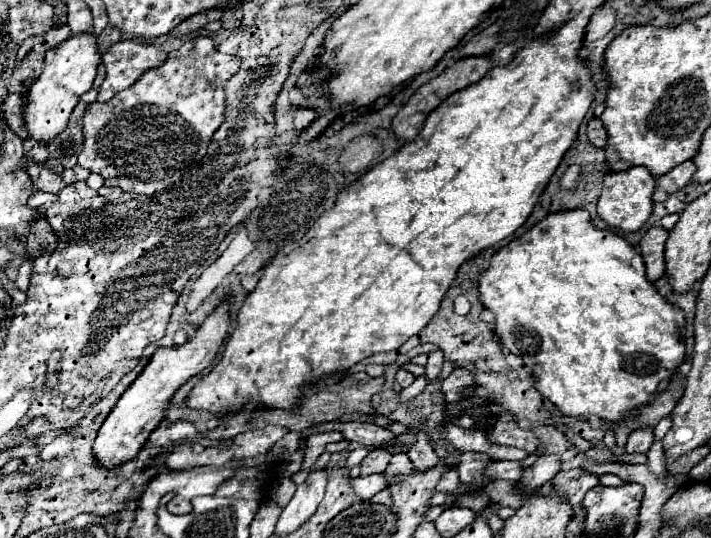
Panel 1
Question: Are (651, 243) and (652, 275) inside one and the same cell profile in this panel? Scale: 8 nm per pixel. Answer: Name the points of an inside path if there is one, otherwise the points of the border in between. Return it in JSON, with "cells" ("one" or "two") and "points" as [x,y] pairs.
{"cells":"one","points":[[659,262]]}

